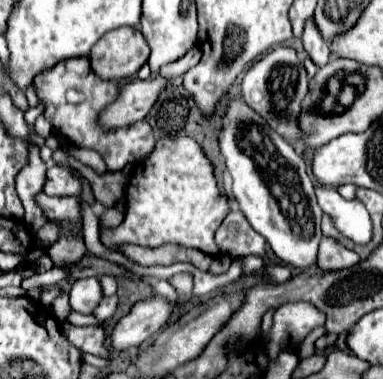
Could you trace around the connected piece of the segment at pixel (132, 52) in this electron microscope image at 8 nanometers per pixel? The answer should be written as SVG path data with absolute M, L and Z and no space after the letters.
M116 28L92 46L88 60L92 72L102 80L124 80L136 74L148 56L150 48L138 30Z

